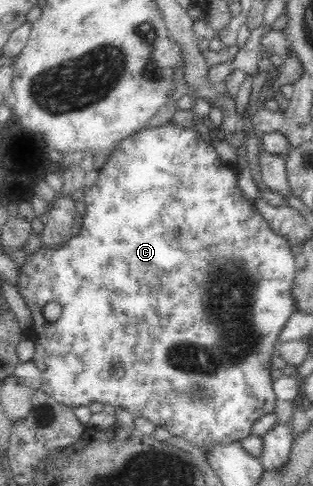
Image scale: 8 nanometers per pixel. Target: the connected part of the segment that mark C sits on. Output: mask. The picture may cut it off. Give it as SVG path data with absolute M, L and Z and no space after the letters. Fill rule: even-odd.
M171 121L165 125L152 128L143 128L134 134L131 134L128 138L120 141L120 145L115 147L110 153L109 159L105 162L105 165L98 170L98 179L94 184L88 188L84 187L84 203L85 203L85 214L83 215L83 223L80 230L80 233L70 237L67 241L60 243L56 248L47 248L42 246L37 253L28 255L25 257L25 262L18 269L17 277L17 289L19 294L23 297L23 301L27 306L27 309L31 312L31 317L33 318L33 326L30 327L26 336L28 336L35 344L35 353L33 355L33 363L39 369L42 376L42 390L50 395L55 401L62 403L63 405L69 407L79 407L89 406L93 401L97 403L103 403L107 405L113 405L113 407L122 407L126 409L134 418L143 417L143 419L149 419L151 423L155 423L157 426L163 426L167 428L169 434L172 436L181 437L191 443L193 447L197 447L203 452L209 452L210 448L217 446L218 444L231 444L236 442L241 442L245 437L248 437L251 434L251 427L255 423L256 419L267 415L267 413L273 412L275 405L277 405L277 396L273 391L273 377L271 376L271 365L272 365L272 355L276 353L277 345L279 344L278 340L285 327L285 323L291 318L297 308L295 307L296 303L294 302L294 297L292 295L291 285L293 285L293 279L295 279L296 265L295 265L295 256L293 255L291 249L291 243L287 241L287 238L283 237L281 234L275 233L269 223L263 219L261 212L255 208L253 200L245 194L243 190L239 188L239 182L237 182L237 175L239 169L230 165L223 160L215 147L210 144L210 142L205 142L205 139L201 136L201 133L197 132L195 128L186 128L181 125L175 125ZM49 302L57 302L63 308L61 317L53 323L49 323L47 319L43 316L43 308Z

